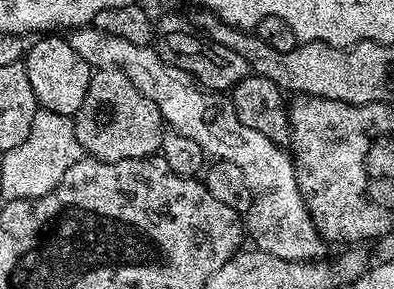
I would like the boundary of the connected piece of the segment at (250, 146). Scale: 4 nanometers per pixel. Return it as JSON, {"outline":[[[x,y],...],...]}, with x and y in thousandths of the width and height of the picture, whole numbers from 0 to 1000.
{"outline":[[[236,93],[185,104],[173,138],[183,176],[193,176],[193,190],[203,190],[203,204],[213,204],[213,218],[223,218],[231,242],[302,239],[307,253],[325,260],[325,273],[335,273],[335,287],[345,298],[345,315],[355,315],[355,329],[376,329],[376,343],[396,356],[414,422],[459,474],[508,495],[525,547],[599,564],[599,578],[619,592],[619,623],[627,626],[640,671],[635,723],[619,740],[619,792],[632,830],[635,820],[645,830],[637,834],[642,858],[670,869],[680,882],[701,882],[701,896],[734,903],[805,903],[830,886],[832,837],[807,810],[792,772],[792,744],[751,633],[746,561],[734,526],[708,491],[680,481],[680,467],[660,467],[660,453],[640,453],[640,439],[619,439],[619,426],[599,412],[599,384],[566,325],[513,304],[487,260],[424,225],[401,187],[398,166],[381,156],[325,149],[325,135],[302,135],[294,121],[274,121],[274,107],[254,107]]]}

